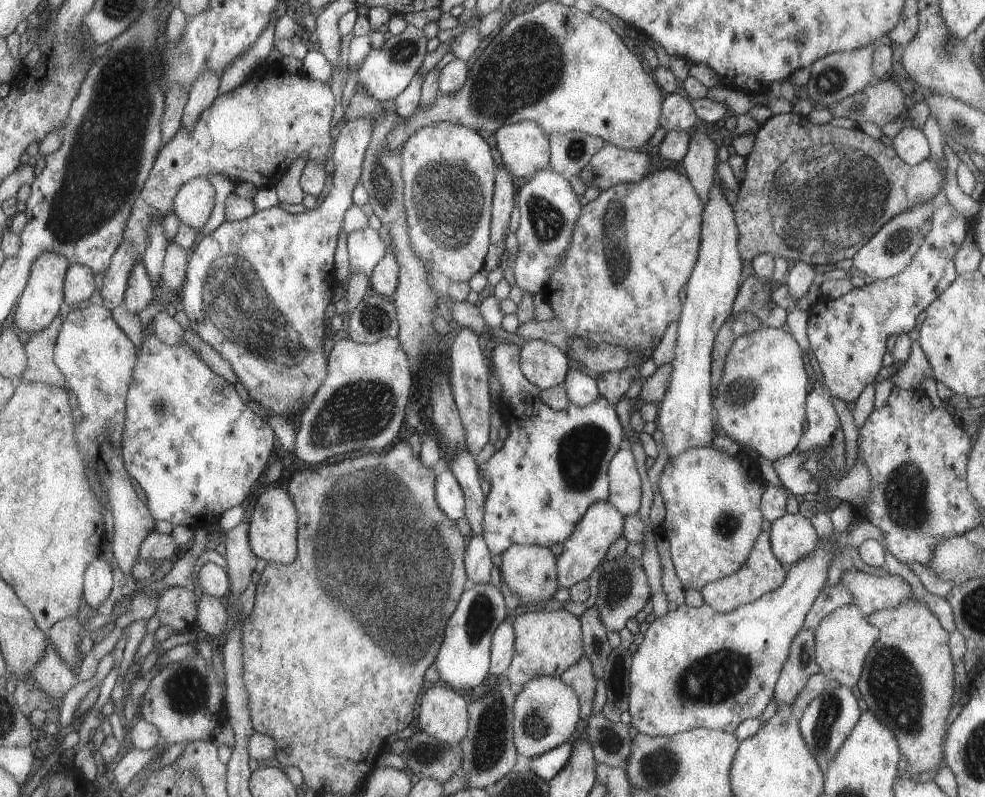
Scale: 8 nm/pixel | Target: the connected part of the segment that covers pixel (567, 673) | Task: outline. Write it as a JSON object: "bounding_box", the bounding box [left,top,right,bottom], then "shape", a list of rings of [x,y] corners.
{"bounding_box":[559,654,597,726],"shape":[[[583,654],[573,665],[560,673],[559,678],[561,682],[569,684],[576,691],[580,703],[580,726],[582,726],[585,719],[589,717],[595,682],[597,681],[596,675],[592,671],[592,663]]]}

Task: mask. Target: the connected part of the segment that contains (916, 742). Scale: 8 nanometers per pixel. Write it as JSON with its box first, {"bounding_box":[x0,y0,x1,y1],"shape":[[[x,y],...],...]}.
{"bounding_box":[857,597,953,777],"shape":[[[911,597],[908,598],[908,601],[901,601],[900,604],[896,606],[896,609],[876,610],[875,613],[871,613],[867,616],[867,621],[878,628],[879,637],[876,638],[875,644],[871,646],[871,650],[869,650],[869,653],[865,658],[859,682],[857,682],[859,694],[861,694],[861,698],[865,701],[867,709],[872,711],[872,713],[880,719],[886,727],[889,727],[889,730],[892,730],[894,735],[896,735],[896,741],[900,745],[901,754],[903,754],[906,758],[906,770],[909,770],[909,774],[913,774],[913,777],[917,777],[918,774],[921,774],[921,772],[927,771],[931,771],[936,774],[937,770],[943,766],[943,763],[941,763],[941,756],[944,756],[943,751],[941,751],[941,747],[943,748],[945,738],[945,724],[943,724],[943,722],[945,722],[945,714],[947,714],[947,710],[949,710],[951,696],[953,696],[952,655],[950,648],[947,648],[947,644],[945,644],[945,642],[947,642],[947,636],[951,636],[951,634],[947,634],[947,632],[939,626],[937,618],[929,612],[929,608],[927,608],[925,603],[918,601],[917,599],[912,599]]]}

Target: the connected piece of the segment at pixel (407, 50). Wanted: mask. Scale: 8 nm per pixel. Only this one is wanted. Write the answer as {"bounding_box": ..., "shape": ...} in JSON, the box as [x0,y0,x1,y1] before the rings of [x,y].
{"bounding_box":[357,25,425,101],"shape":[[[407,25],[399,34],[391,35],[381,48],[371,48],[358,67],[357,84],[366,89],[369,96],[378,101],[394,99],[413,78],[415,70],[423,64],[425,56],[425,34],[413,25]]]}

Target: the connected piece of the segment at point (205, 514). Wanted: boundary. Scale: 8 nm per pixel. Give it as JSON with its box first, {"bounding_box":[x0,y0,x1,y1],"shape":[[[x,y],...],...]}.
{"bounding_box":[124,331,277,528],"shape":[[[148,331],[143,336],[141,346],[139,346],[139,356],[133,373],[133,382],[128,396],[128,416],[126,417],[126,427],[124,430],[124,461],[127,470],[130,472],[135,484],[138,486],[148,507],[152,510],[153,516],[157,520],[167,520],[175,525],[187,525],[192,528],[211,526],[220,522],[220,518],[234,506],[243,504],[247,496],[251,494],[253,486],[261,482],[266,472],[265,468],[270,465],[269,460],[275,456],[277,448],[277,438],[275,429],[267,420],[257,416],[247,401],[243,400],[237,392],[237,388],[225,378],[217,376],[203,360],[201,356],[184,341],[177,346],[169,346],[162,341],[155,333]]]}

